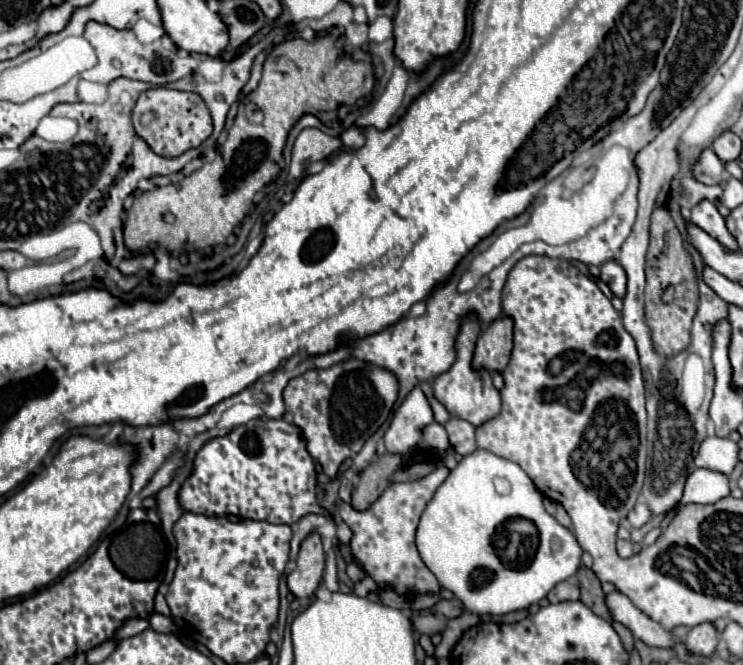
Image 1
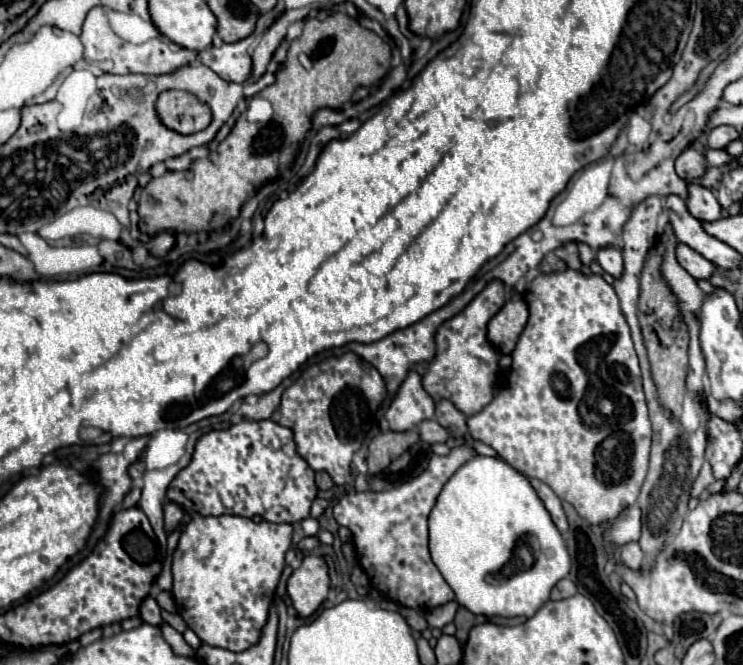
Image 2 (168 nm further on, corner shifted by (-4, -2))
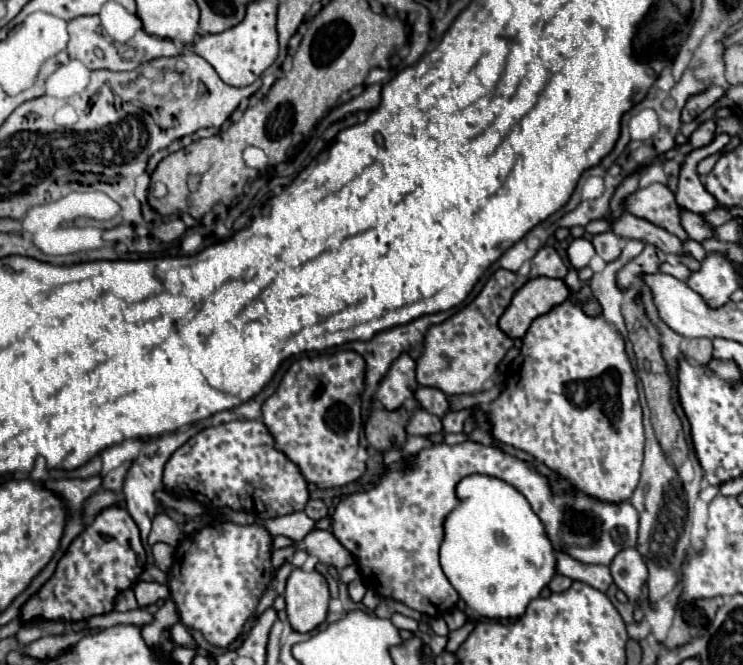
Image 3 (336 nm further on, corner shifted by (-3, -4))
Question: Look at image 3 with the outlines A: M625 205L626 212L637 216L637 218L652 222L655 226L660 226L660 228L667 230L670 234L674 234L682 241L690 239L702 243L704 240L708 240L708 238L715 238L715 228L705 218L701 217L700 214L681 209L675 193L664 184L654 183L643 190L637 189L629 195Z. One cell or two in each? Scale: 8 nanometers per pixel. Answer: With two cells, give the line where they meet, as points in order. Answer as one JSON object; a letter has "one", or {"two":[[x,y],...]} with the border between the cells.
{"A":{"two":[[681,209],[680,223],[689,238]]}}

